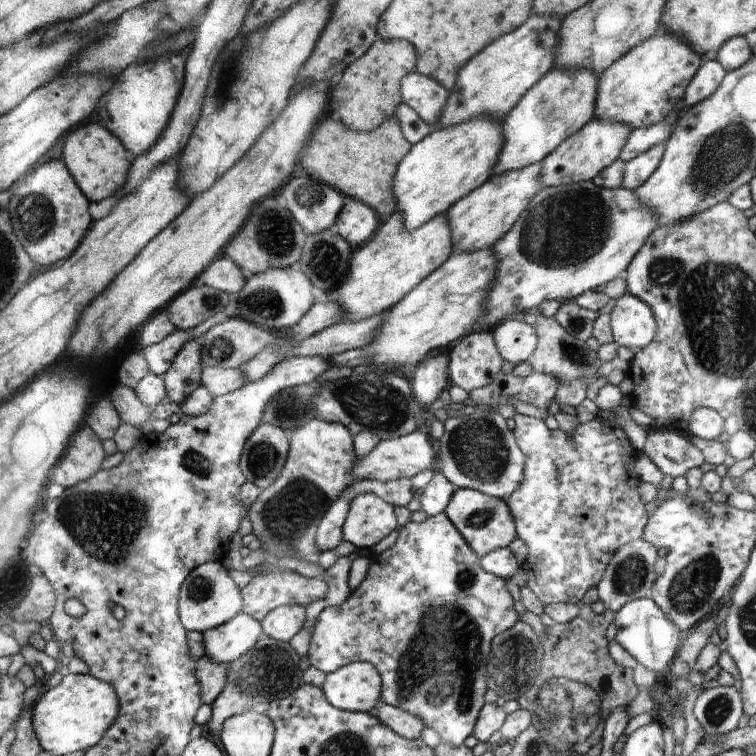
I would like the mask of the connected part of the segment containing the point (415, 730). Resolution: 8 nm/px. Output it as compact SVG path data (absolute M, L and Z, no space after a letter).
M384 702L376 710L376 714L382 724L389 725L395 733L398 733L398 736L407 739L420 739L420 734L425 728L424 722L417 716Z

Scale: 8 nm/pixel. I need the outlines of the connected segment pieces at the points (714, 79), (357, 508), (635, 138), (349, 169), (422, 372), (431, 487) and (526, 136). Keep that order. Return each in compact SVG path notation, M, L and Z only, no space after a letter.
M706 58L706 62L702 64L692 82L686 88L683 98L686 106L696 106L704 99L712 96L724 82L727 74L726 68L715 58Z
M372 492L358 494L344 516L343 540L358 550L368 549L396 528L394 506Z
M665 121L654 124L653 127L642 127L631 130L628 142L622 147L620 158L626 163L639 154L650 150L653 146L664 142L670 135L672 126L668 126Z
M396 114L386 119L374 132L348 130L340 120L326 118L309 137L306 150L302 154L302 166L314 180L322 180L338 192L356 198L374 208L386 218L397 209L397 197L393 193L393 180L401 160L412 151L412 145L404 135L401 121Z
M448 351L435 353L417 364L413 380L414 396L419 406L428 414L429 408L451 386L449 380Z
M436 470L428 485L423 488L419 499L421 510L430 517L443 513L456 489L440 471Z
M550 70L502 122L505 144L494 167L493 176L541 163L566 139L576 135L596 116L600 84L600 75L592 70Z

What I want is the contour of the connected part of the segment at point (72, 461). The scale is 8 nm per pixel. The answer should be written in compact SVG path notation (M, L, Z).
M88 426L78 434L76 444L70 446L68 456L64 456L64 460L58 464L54 480L66 488L76 486L98 474L106 462L106 457L108 452L104 441Z

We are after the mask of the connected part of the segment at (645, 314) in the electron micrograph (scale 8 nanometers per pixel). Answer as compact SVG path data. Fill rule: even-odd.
M630 292L616 300L609 316L613 340L617 346L626 346L634 351L642 350L657 336L657 321L653 309Z

